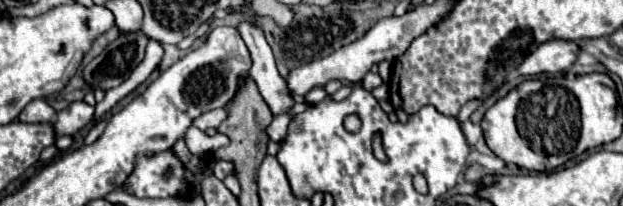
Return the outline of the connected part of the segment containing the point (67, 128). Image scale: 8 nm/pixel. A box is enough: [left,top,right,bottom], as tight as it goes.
[55,101,95,135]

